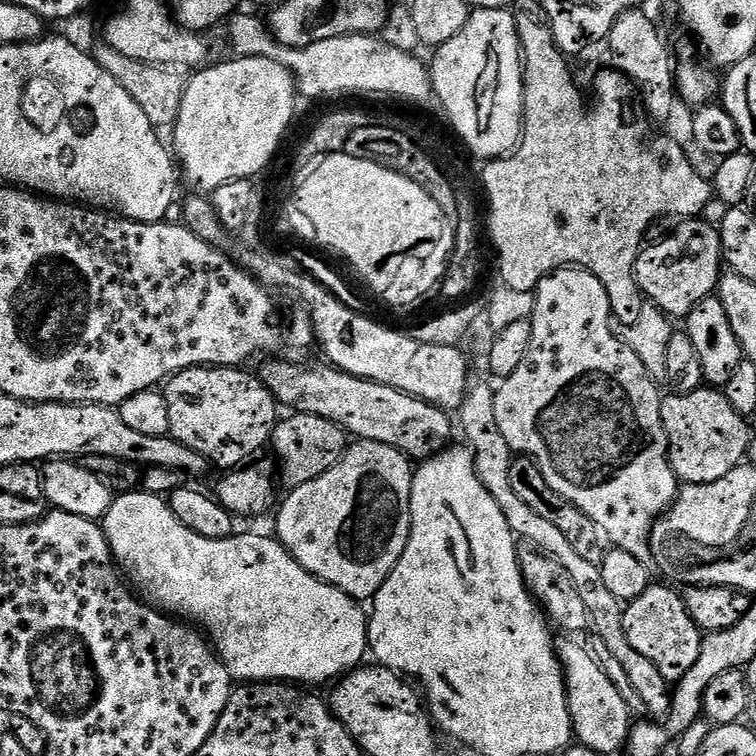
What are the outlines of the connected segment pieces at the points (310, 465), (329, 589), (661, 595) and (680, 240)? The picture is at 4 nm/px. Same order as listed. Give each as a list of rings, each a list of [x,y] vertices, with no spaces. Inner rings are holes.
[[[301,412],[288,414],[285,420],[283,417],[272,431],[270,441],[270,448],[276,451],[277,458],[284,460],[282,484],[288,490],[306,486],[306,482],[314,482],[314,478],[326,474],[326,470],[333,468],[344,457],[349,447],[350,437],[344,429],[326,418]]]
[[[128,490],[124,492],[125,496],[117,495],[113,499],[110,510],[104,516],[102,527],[108,545],[112,551],[112,559],[116,561],[119,571],[130,581],[131,587],[153,608],[173,617],[179,618],[184,622],[191,622],[199,626],[206,633],[215,653],[219,656],[228,668],[228,673],[232,675],[236,682],[291,682],[296,686],[312,686],[308,684],[328,684],[340,679],[341,676],[348,675],[356,668],[365,663],[369,655],[368,647],[368,616],[359,603],[347,596],[342,590],[322,582],[314,574],[310,574],[300,565],[299,562],[284,549],[279,539],[268,536],[239,536],[233,534],[225,540],[211,540],[202,538],[202,534],[194,534],[174,514],[174,510],[169,506],[167,499],[162,496],[155,496],[143,490]]]
[[[656,582],[638,598],[627,601],[624,608],[624,629],[630,646],[634,646],[634,650],[642,654],[642,658],[650,658],[650,662],[658,666],[662,678],[675,682],[690,674],[690,666],[698,662],[702,633],[686,610],[683,595],[675,587],[672,588],[663,588]]]
[[[684,218],[677,224],[680,225],[673,236],[641,248],[636,263],[636,281],[645,297],[667,316],[687,318],[694,306],[717,291],[724,264],[724,251],[720,229],[715,223],[707,224],[704,218]]]

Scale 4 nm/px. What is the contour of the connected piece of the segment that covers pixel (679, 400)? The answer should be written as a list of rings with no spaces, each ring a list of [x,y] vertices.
[[[701,386],[690,393],[669,395],[661,399],[660,409],[668,435],[668,457],[677,481],[684,484],[718,482],[718,478],[726,478],[730,470],[745,463],[754,432],[748,429],[749,421],[732,409],[721,389]]]

